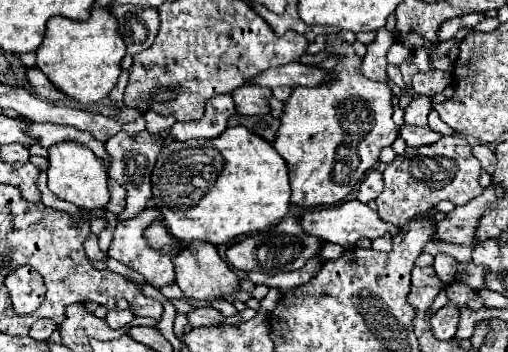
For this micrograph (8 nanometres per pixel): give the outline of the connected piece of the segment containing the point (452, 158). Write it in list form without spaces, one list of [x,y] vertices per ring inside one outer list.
[[[444,136],[440,142],[420,148],[406,148],[402,156],[396,156],[384,170],[384,190],[376,198],[378,214],[382,220],[394,226],[404,226],[416,214],[436,208],[438,202],[450,200],[452,204],[466,204],[478,194],[482,186],[478,182],[480,160],[472,154],[472,146],[462,136]]]

